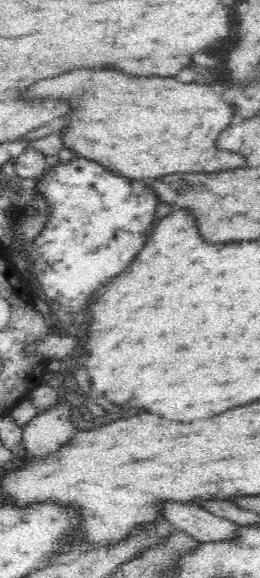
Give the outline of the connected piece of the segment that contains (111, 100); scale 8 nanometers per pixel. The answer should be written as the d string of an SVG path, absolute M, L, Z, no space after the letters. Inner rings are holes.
M73 70L51 80L43 80L37 86L31 86L27 98L65 98L71 102L73 112L81 112L79 120L71 120L65 136L63 147L74 150L75 156L95 160L113 172L127 178L161 178L177 172L219 172L233 170L243 166L243 154L227 152L217 148L219 134L231 124L235 114L233 106L223 100L223 92L217 94L211 86L205 84L183 84L175 78L161 76L131 76L119 70ZM165 130L165 140L155 140Z

